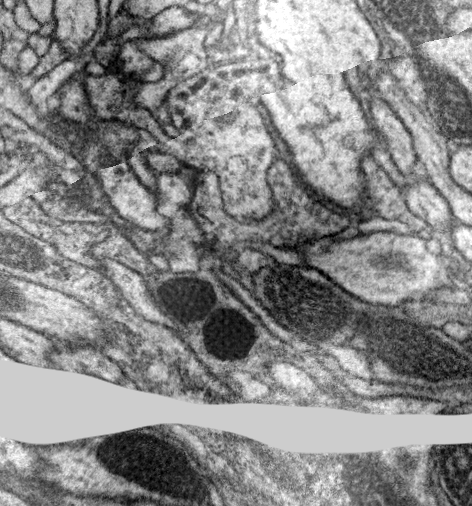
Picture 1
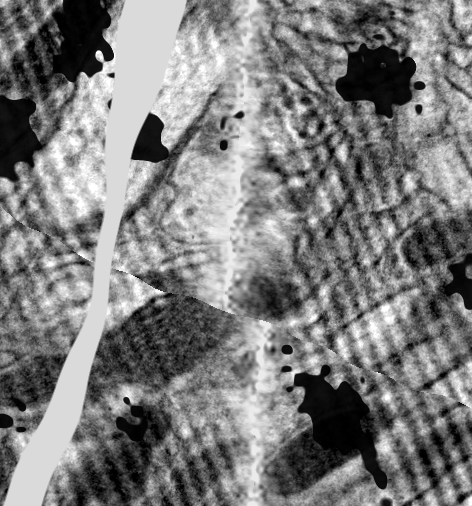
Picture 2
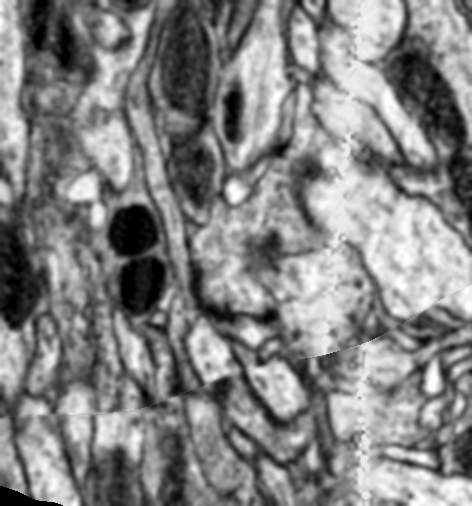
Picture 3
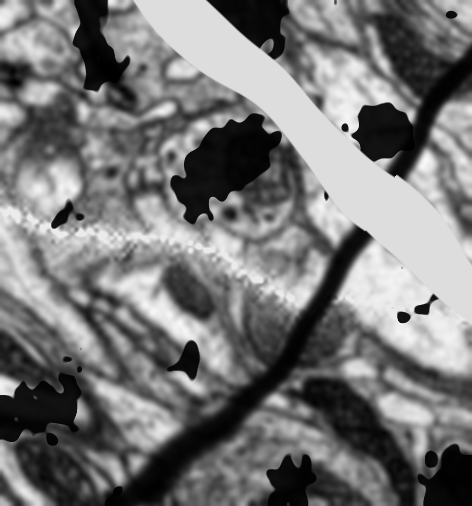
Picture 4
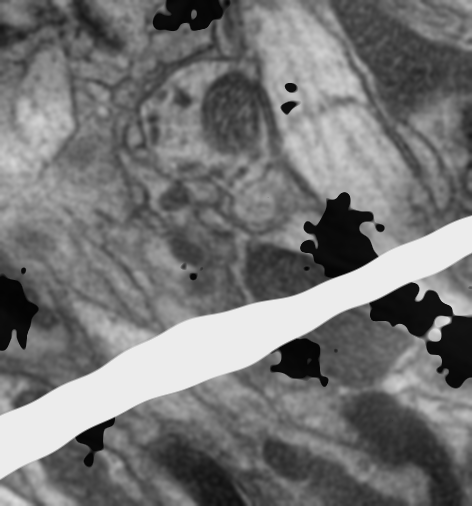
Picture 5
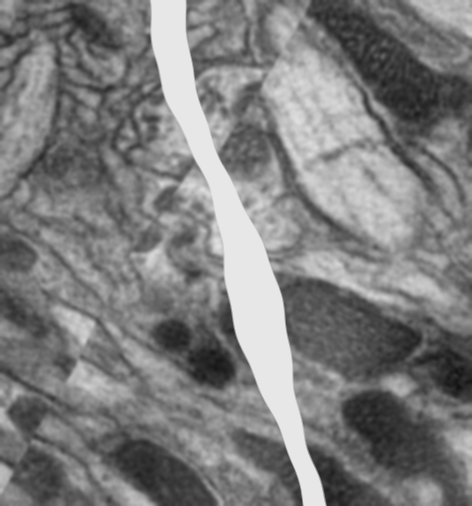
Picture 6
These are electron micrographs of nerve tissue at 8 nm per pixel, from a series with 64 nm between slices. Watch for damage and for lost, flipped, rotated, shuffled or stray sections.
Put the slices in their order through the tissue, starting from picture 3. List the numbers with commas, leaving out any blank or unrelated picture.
3, 1, 2, 6, 5, 4

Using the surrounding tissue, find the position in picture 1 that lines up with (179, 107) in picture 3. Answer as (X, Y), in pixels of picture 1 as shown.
(360, 338)

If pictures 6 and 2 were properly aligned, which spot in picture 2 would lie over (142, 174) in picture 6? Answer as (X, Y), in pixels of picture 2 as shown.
(318, 173)

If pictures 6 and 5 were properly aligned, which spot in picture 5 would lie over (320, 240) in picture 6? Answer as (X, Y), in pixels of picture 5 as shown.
(307, 216)

